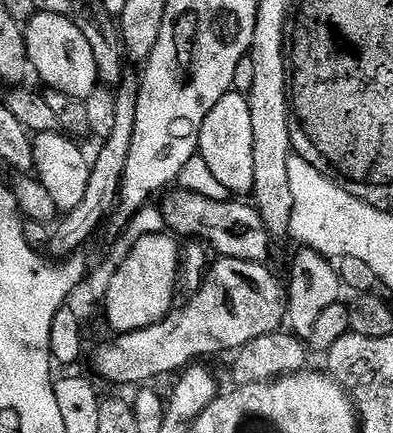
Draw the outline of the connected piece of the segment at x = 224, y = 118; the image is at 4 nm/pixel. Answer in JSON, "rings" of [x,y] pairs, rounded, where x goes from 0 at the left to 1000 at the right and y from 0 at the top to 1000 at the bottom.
{"rings":[[[603,212],[573,217],[550,249],[519,277],[509,321],[509,356],[550,397],[550,411],[583,434],[588,450],[626,453],[646,436],[651,416],[651,337],[646,249],[634,224]]]}

